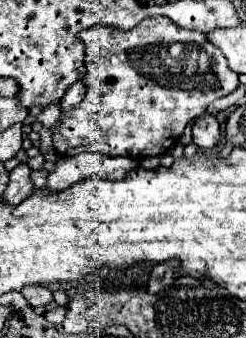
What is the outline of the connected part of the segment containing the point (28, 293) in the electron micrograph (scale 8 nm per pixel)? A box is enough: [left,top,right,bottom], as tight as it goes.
[23,286,53,306]

